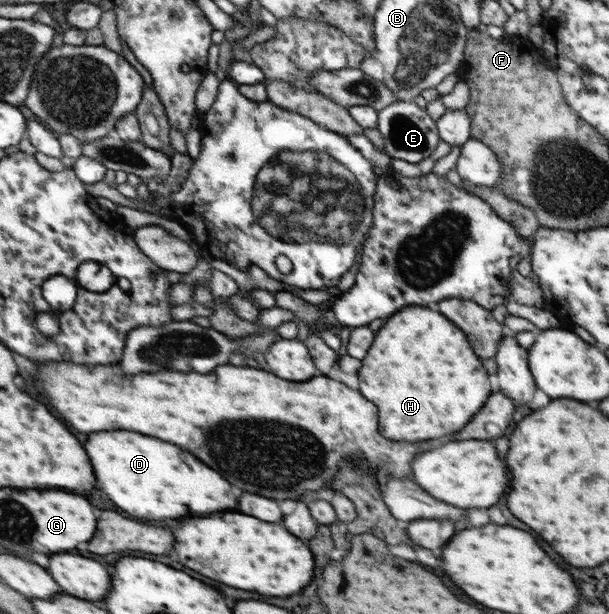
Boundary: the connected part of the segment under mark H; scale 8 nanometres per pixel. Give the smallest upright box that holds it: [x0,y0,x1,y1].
[357,307,489,441]

